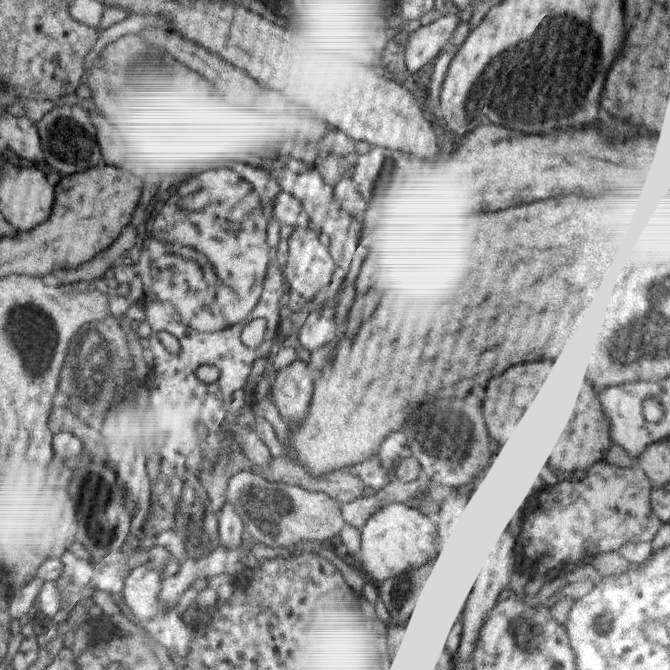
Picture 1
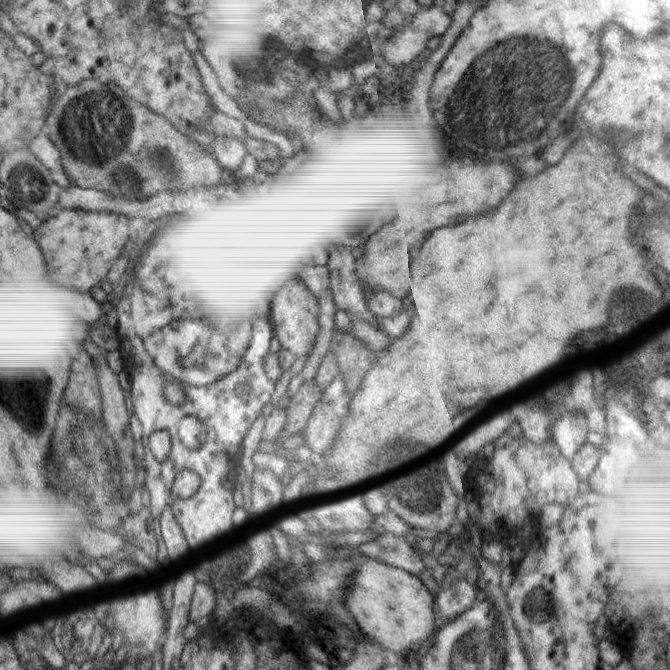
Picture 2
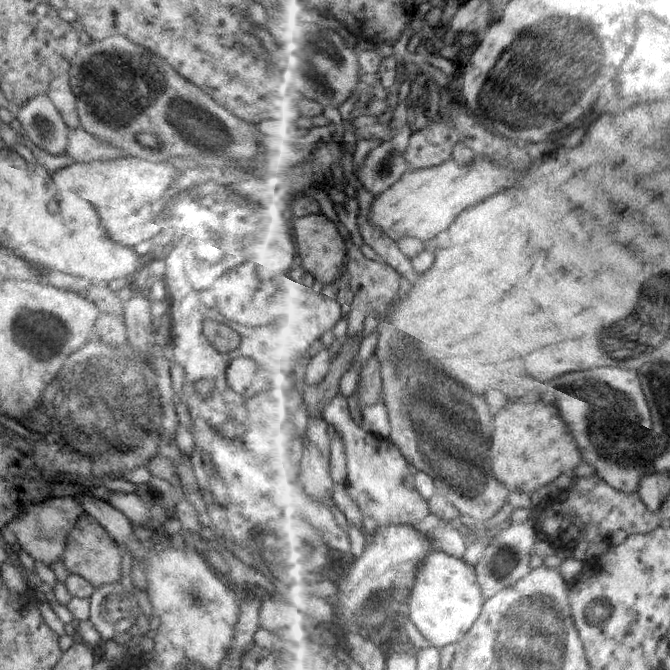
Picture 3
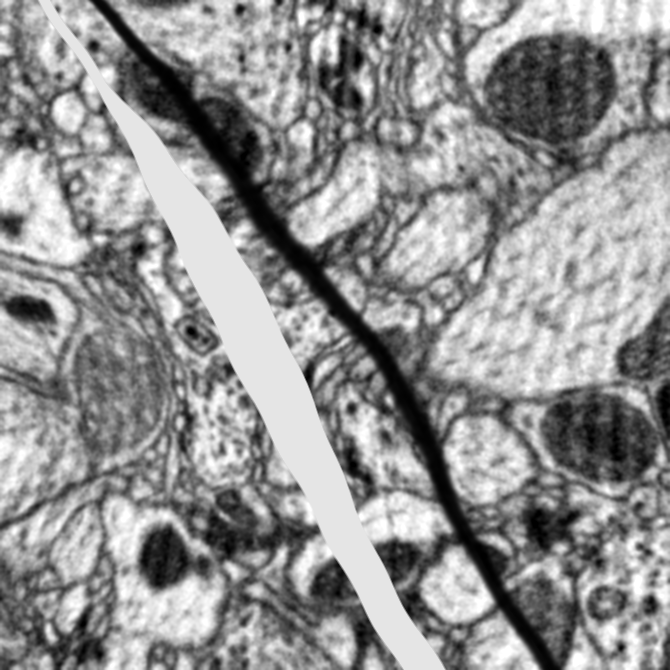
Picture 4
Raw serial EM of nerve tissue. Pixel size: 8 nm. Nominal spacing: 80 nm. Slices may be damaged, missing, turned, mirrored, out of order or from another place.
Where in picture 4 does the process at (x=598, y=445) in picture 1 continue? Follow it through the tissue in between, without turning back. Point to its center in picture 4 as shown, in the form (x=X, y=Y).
(x=487, y=463)

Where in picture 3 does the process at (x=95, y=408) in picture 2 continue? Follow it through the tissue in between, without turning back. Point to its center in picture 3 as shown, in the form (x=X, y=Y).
(x=110, y=325)

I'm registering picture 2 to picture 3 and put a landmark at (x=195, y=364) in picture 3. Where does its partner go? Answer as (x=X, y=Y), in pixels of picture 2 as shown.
(x=150, y=420)

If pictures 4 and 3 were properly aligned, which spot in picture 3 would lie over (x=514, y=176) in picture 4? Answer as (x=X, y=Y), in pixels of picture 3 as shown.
(x=491, y=162)

